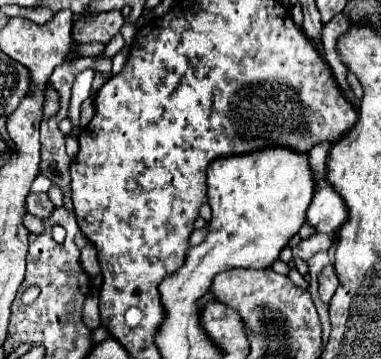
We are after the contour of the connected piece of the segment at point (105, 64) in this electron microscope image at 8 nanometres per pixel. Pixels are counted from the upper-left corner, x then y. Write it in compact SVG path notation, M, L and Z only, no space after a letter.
M83 57L83 59L75 59L75 61L65 61L63 65L59 65L53 75L51 75L51 83L53 87L59 91L61 95L61 109L55 115L59 121L67 119L69 115L69 103L71 103L71 87L75 77L85 71L85 69L101 69L111 73L111 59L99 59L99 57Z

